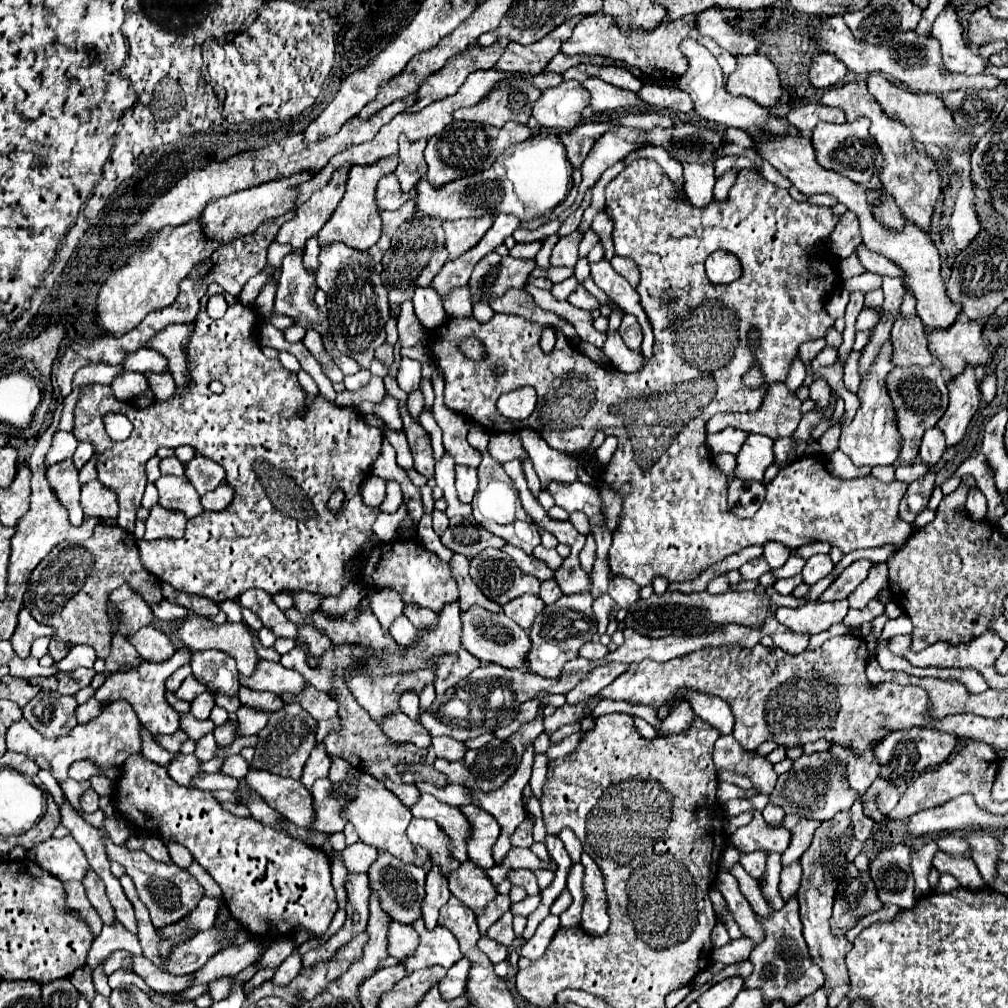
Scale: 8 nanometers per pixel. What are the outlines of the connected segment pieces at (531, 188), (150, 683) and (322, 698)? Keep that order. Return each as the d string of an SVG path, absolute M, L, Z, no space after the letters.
M538 135L528 141L508 147L496 163L472 177L452 181L444 189L432 189L428 181L418 181L416 217L430 215L440 221L460 217L482 217L482 213L512 213L522 221L538 219L560 205L572 187L572 165L566 157L564 145L556 135Z
M180 647L176 651L176 655L160 665L152 665L152 663L144 663L140 665L140 669L132 669L132 671L126 671L126 673L114 673L106 679L106 683L96 691L96 699L100 701L118 701L118 699L126 699L136 715L140 717L140 725L152 733L152 735L172 735L178 731L180 727L180 715L166 703L164 699L164 681L180 667L184 665L190 665L190 657L192 657L192 651L188 647Z
M306 683L306 687L298 695L280 693L280 699L284 703L298 701L302 705L302 709L308 711L316 719L316 723L318 723L316 741L318 743L324 741L324 737L328 735L330 729L340 729L340 721L336 721L336 701L332 701L332 697L328 697L328 693L316 691L310 683Z

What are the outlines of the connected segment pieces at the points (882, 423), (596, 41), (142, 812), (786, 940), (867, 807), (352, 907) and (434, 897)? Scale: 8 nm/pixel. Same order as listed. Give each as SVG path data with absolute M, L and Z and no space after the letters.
M886 341L880 347L880 353L876 361L872 363L870 371L862 379L862 385L858 389L860 397L860 407L852 419L850 425L842 427L842 437L840 437L840 449L852 459L854 465L894 465L900 455L900 433L896 427L896 411L892 405L892 399L888 395L886 387L886 377L894 369L892 363L892 341Z
M596 13L592 17L584 17L572 37L562 45L562 53L566 55L578 55L578 53L588 53L588 55L606 55L606 57L612 57L612 59L618 59L622 63L626 63L628 67L636 67L640 69L644 75L648 77L662 77L664 79L674 79L678 77L682 71L688 69L688 59L684 57L684 53L680 51L680 41L686 39L686 37L692 37L696 39L700 45L704 45L714 57L716 61L720 63L722 67L722 73L724 77L728 77L734 69L736 69L736 57L730 55L728 51L724 51L720 45L716 45L714 39L710 37L702 37L698 33L698 27L696 27L696 15L688 15L688 17L680 17L676 21L670 21L668 17L662 19L662 23L646 33L642 29L630 29L630 31L620 31L618 23L610 17L610 15L602 15L602 13Z
M132 755L122 765L122 777L114 787L112 799L116 801L120 813L124 813L124 817L136 825L136 829L158 831L164 841L174 839L182 843L220 885L232 917L240 921L254 937L274 939L278 935L290 935L300 927L316 935L326 933L338 903L330 883L330 859L322 849L308 847L306 843L290 837L286 831L272 829L256 819L240 819L232 815L230 811L222 809L212 793L176 785L164 767L144 759L142 755Z
M794 895L782 909L771 916L760 917L760 921L766 929L766 939L750 955L754 971L744 981L744 989L760 989L764 1005L782 1001L786 1007L792 1007L824 985L824 975L820 973L820 969L816 969L816 965L812 965L812 959L808 957L797 896Z
M812 753L802 755L794 761L794 767L778 777L774 791L770 793L770 801L780 805L786 813L800 813L808 819L832 819L838 811L848 811L854 801L862 801L864 815L874 821L884 821L886 815L878 809L876 799L866 799L866 793L858 793L848 785L846 779L846 763L834 759L830 753Z
M350 873L348 875L346 895L348 895L346 921L344 921L342 929L338 933L334 933L332 937L328 937L328 941L324 945L318 945L318 947L310 949L306 955L302 955L302 965L304 967L326 961L328 957L332 957L332 953L336 953L336 949L340 949L340 945L346 945L352 937L366 931L368 897L370 897L366 873Z
M432 865L428 877L426 877L426 897L422 901L422 919L428 931L432 931L436 927L438 921L438 911L440 907L450 899L450 891L448 891L448 881L446 877L436 869L436 865Z

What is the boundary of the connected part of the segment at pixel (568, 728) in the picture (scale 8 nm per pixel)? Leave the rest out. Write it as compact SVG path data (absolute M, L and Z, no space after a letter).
M578 719L578 721L572 723L572 725L564 725L564 727L560 727L560 729L550 737L550 741L552 741L552 743L558 743L558 741L562 741L564 737L568 737L570 733L580 731L580 723L582 723L582 719Z

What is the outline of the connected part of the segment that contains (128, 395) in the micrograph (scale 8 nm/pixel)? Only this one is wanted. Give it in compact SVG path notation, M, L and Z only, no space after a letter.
M122 371L116 375L116 379L112 381L112 391L120 401L130 401L138 395L144 395L148 391L148 381L144 375L140 373L130 373L130 371Z

